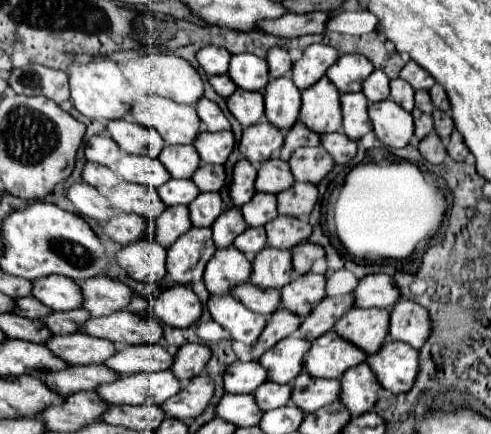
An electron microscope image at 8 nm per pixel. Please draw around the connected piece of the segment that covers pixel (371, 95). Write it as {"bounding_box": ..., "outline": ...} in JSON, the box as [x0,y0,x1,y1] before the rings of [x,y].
{"bounding_box":[364,71,390,103],"outline":[[[374,71],[368,79],[364,79],[364,95],[370,103],[384,101],[390,97],[390,79],[384,71]]]}

